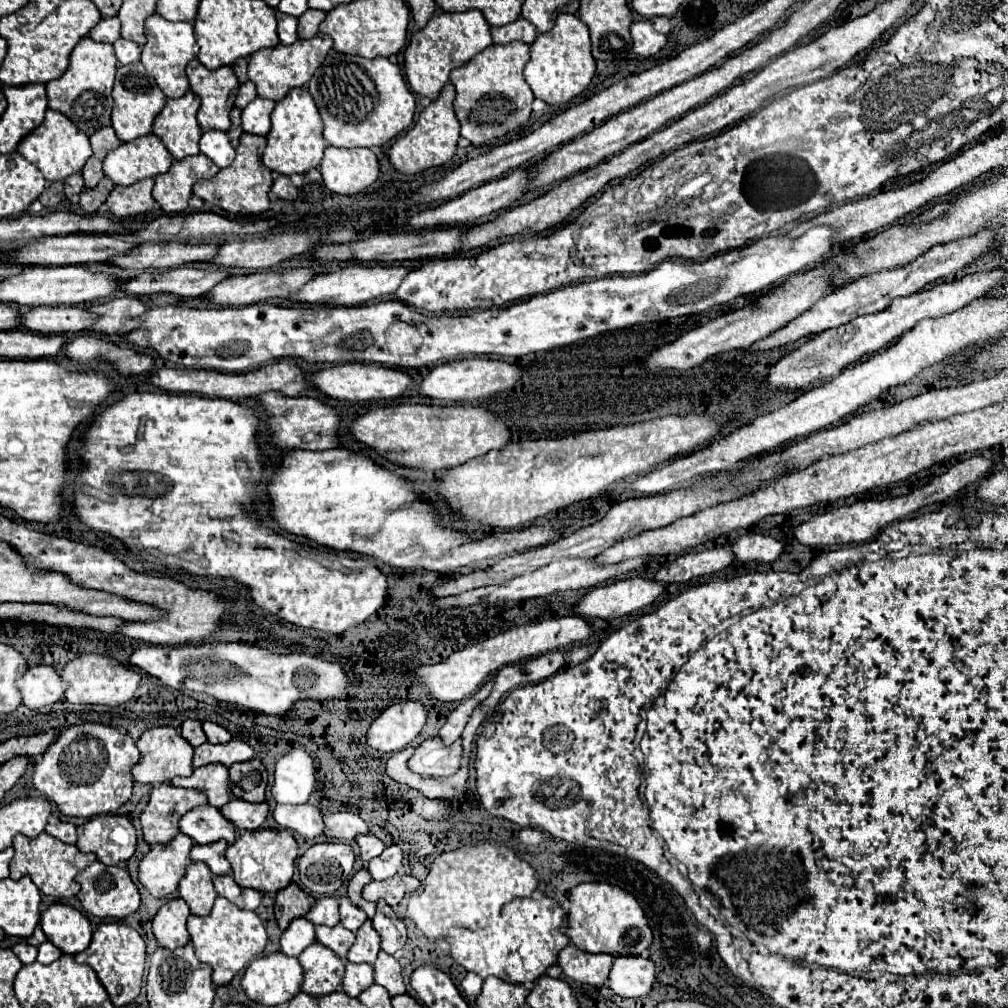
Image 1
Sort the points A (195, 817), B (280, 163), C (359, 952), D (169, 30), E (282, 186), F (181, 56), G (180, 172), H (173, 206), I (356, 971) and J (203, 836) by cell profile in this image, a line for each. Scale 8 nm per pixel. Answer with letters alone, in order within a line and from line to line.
A J
B
C
D F
E
G H
I

